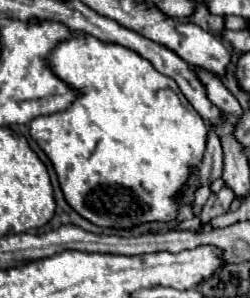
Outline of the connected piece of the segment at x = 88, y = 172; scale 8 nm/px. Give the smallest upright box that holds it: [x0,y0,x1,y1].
[31,34,207,230]

